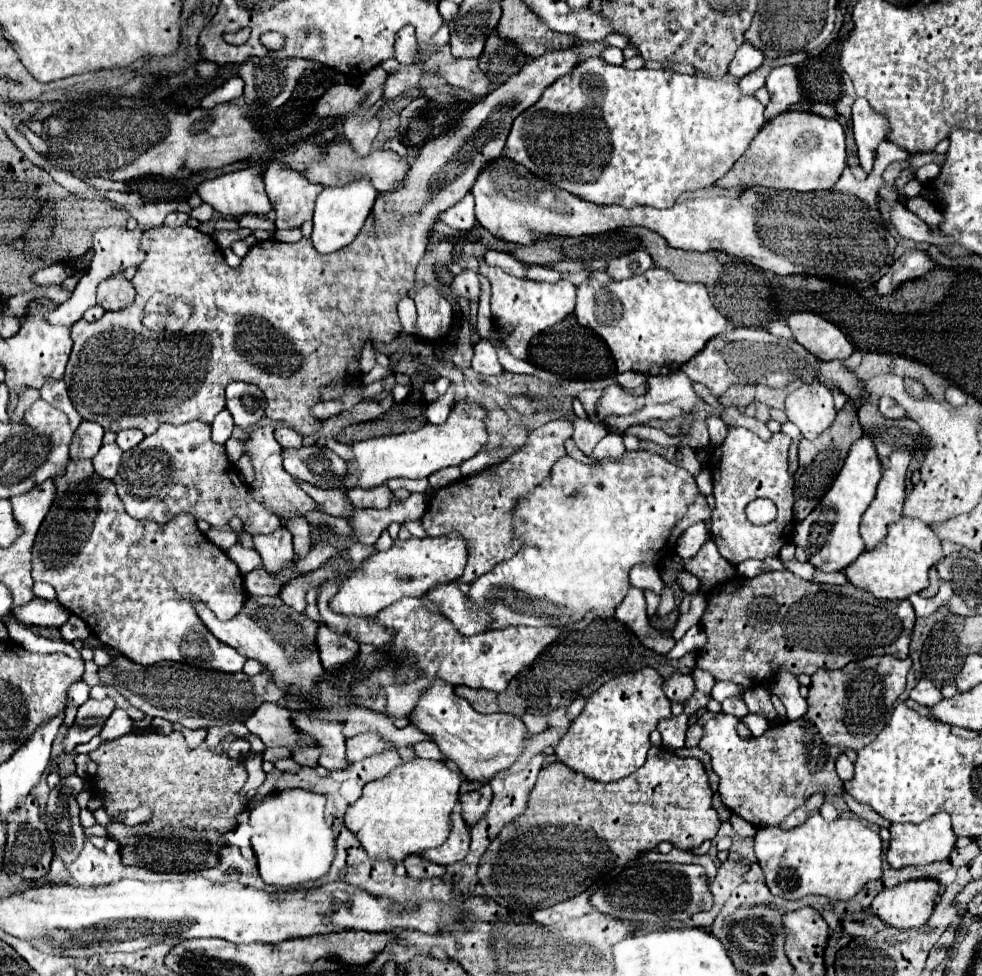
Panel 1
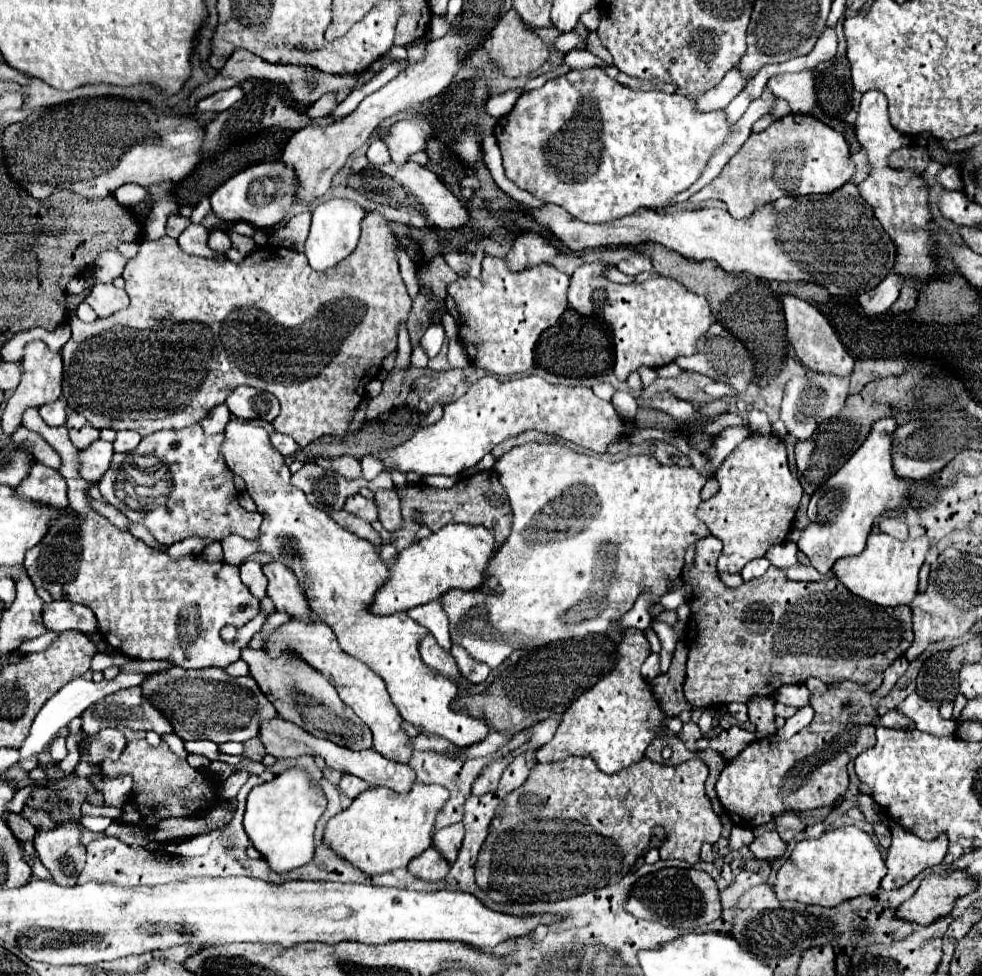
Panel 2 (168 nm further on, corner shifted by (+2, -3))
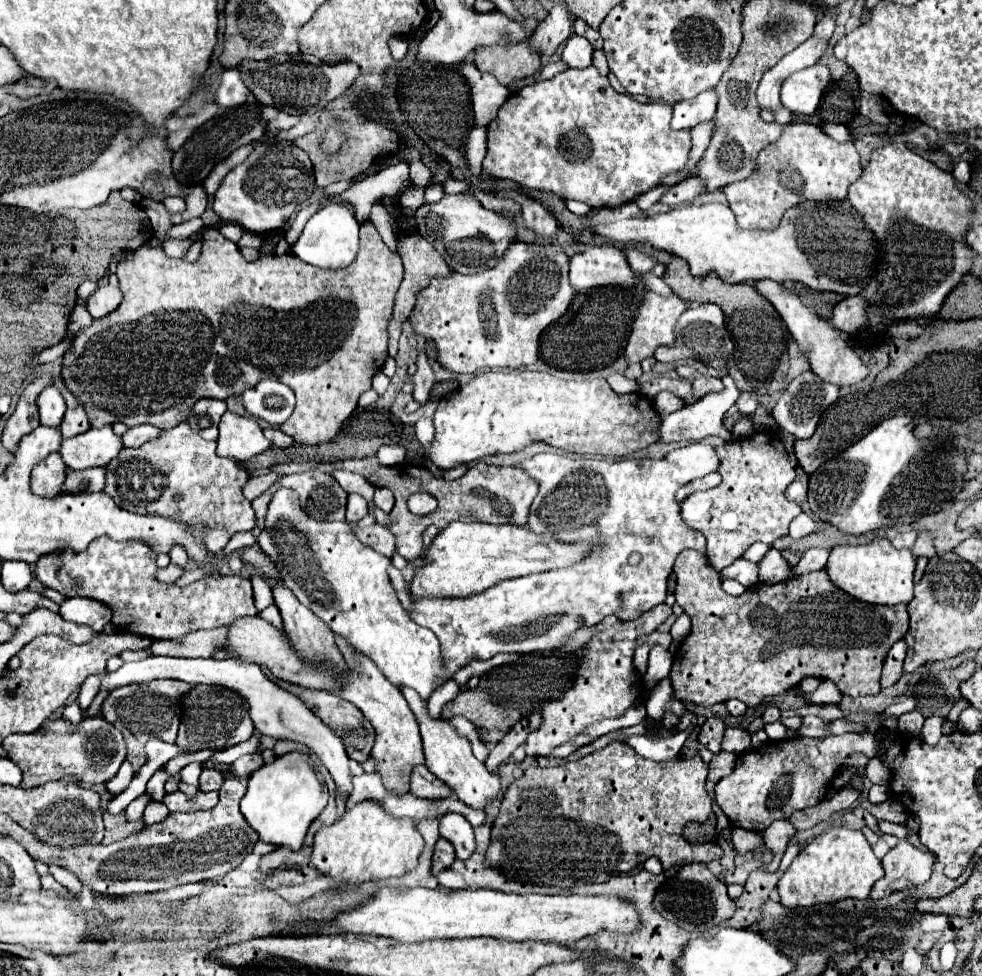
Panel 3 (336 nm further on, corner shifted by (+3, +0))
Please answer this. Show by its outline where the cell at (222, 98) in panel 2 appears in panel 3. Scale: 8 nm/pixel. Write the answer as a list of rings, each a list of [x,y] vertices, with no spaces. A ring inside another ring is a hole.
[[[231,68],[231,70],[225,70],[221,76],[221,84],[215,92],[215,104],[221,108],[239,106],[247,100],[247,94],[249,94],[249,88],[241,80],[239,70]]]

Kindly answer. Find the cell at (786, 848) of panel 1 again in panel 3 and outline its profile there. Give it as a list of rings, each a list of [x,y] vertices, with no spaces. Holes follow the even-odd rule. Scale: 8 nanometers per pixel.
[[[831,828],[801,848],[791,866],[783,872],[777,890],[781,904],[787,908],[813,906],[821,902],[837,902],[843,898],[863,900],[869,896],[873,884],[879,878],[883,878],[881,860],[873,854],[873,848],[863,832]]]

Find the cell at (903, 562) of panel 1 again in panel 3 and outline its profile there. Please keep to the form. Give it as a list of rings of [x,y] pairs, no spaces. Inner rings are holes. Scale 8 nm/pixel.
[[[873,538],[859,546],[835,546],[827,562],[829,578],[853,598],[871,604],[909,604],[913,600],[913,572],[917,556],[913,550],[897,550],[887,538]]]

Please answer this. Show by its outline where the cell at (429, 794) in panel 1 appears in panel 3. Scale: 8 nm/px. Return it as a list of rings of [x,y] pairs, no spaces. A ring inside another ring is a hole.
[[[363,800],[347,808],[341,820],[323,826],[315,834],[311,862],[319,872],[331,876],[335,882],[361,884],[367,880],[385,880],[407,874],[417,866],[421,850],[423,836],[419,834],[415,820],[395,818],[379,802]]]

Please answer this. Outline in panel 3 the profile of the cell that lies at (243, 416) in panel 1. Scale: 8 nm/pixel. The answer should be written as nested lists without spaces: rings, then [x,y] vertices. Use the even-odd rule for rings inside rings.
[[[261,380],[241,394],[247,414],[263,418],[271,426],[281,426],[295,408],[295,394],[277,380]]]

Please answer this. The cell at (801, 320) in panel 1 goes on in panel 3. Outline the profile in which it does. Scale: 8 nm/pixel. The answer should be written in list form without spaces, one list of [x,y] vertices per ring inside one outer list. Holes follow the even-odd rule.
[[[761,280],[755,284],[757,290],[775,304],[777,312],[781,314],[783,322],[787,324],[791,336],[797,340],[799,348],[805,352],[811,370],[825,382],[833,382],[837,386],[849,386],[849,384],[857,384],[861,382],[869,370],[867,366],[861,362],[861,358],[853,352],[853,348],[849,348],[849,344],[841,338],[841,332],[837,328],[833,328],[833,324],[825,318],[819,318],[815,314],[813,308],[805,306],[791,290],[787,290],[783,284],[773,282],[773,280]]]

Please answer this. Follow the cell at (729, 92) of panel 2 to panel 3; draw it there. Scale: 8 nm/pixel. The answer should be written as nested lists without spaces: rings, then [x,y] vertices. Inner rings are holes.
[[[709,88],[705,92],[701,92],[699,96],[691,98],[691,100],[683,100],[677,102],[673,106],[673,120],[671,120],[671,128],[681,130],[681,128],[693,128],[699,122],[711,120],[717,112],[717,92],[715,88]]]

